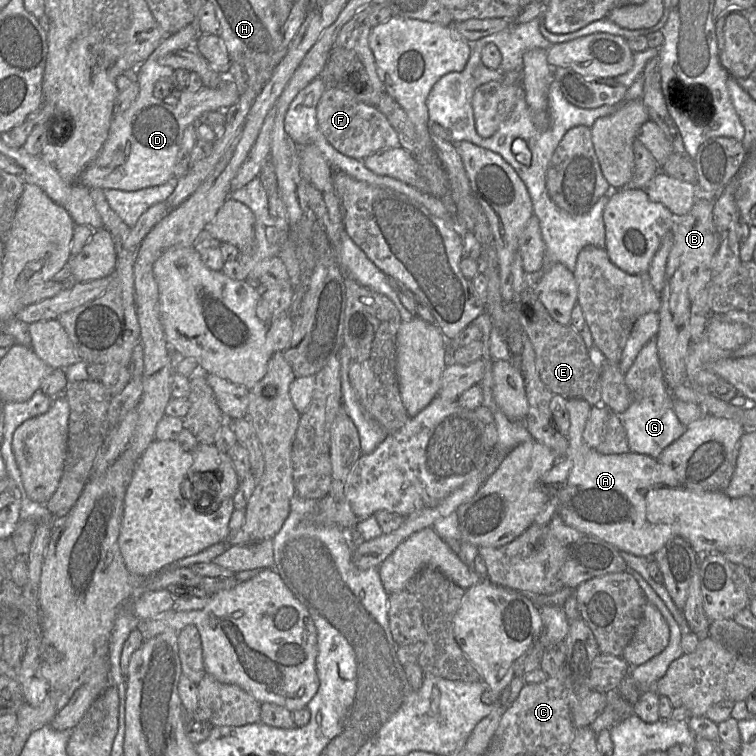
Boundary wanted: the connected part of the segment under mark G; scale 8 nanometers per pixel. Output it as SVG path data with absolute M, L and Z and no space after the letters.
M656 337L650 339L640 350L625 374L625 382L631 392L632 402L619 416L626 432L629 450L658 459L667 446L682 436L687 426L679 420L673 410L673 396L664 380Z

